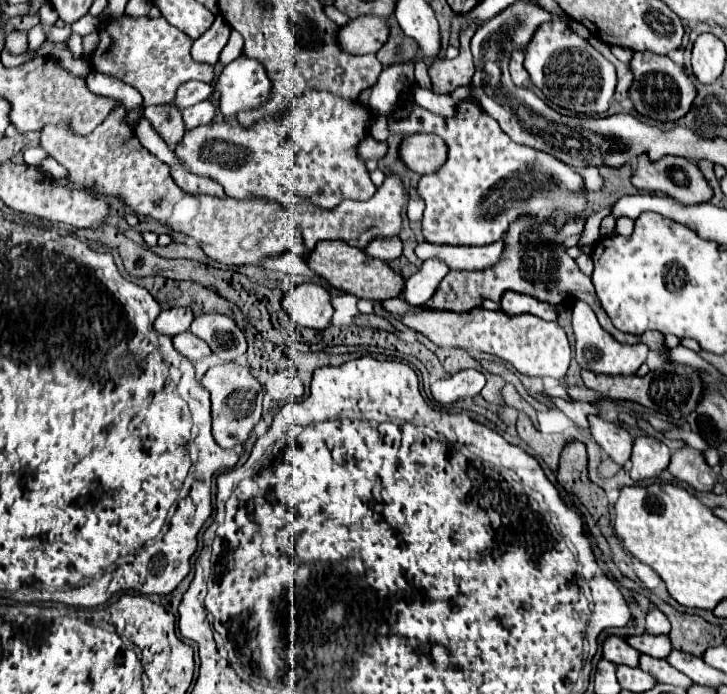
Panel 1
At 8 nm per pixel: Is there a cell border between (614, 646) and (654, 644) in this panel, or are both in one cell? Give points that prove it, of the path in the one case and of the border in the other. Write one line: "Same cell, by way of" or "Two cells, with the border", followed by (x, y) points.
Two cells, with the border (626, 638), (628, 644), (631, 645), (631, 647), (634, 647), (638, 652), (641, 652), (642, 654)

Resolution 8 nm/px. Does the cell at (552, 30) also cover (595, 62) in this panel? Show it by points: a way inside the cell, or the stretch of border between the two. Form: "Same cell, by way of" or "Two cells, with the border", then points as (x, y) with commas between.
Same cell, by way of (574, 43)

